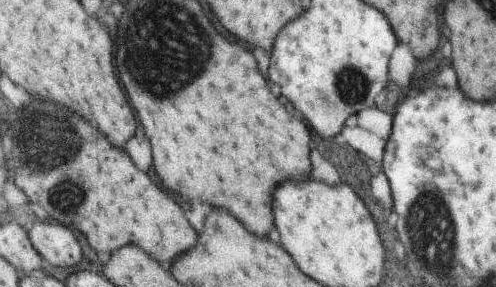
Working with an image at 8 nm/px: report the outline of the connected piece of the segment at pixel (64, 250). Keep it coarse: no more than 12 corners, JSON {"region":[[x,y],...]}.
{"region":[[59,222],[34,223],[29,235],[51,265],[77,267],[85,255]]}

